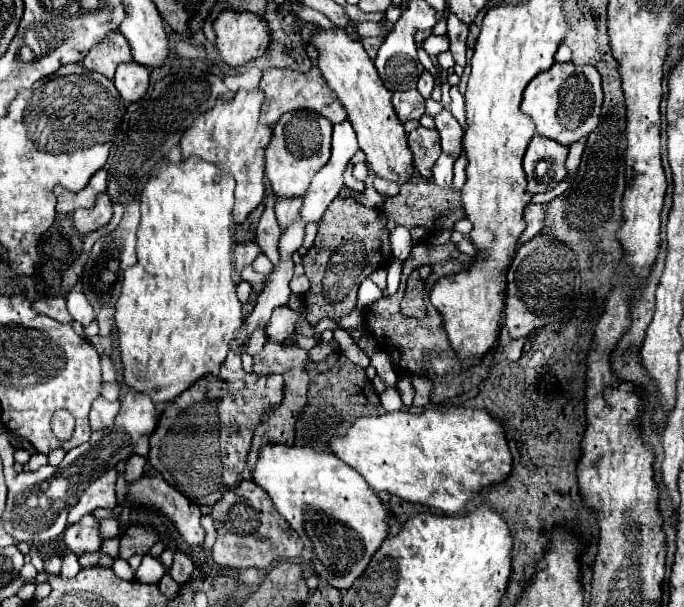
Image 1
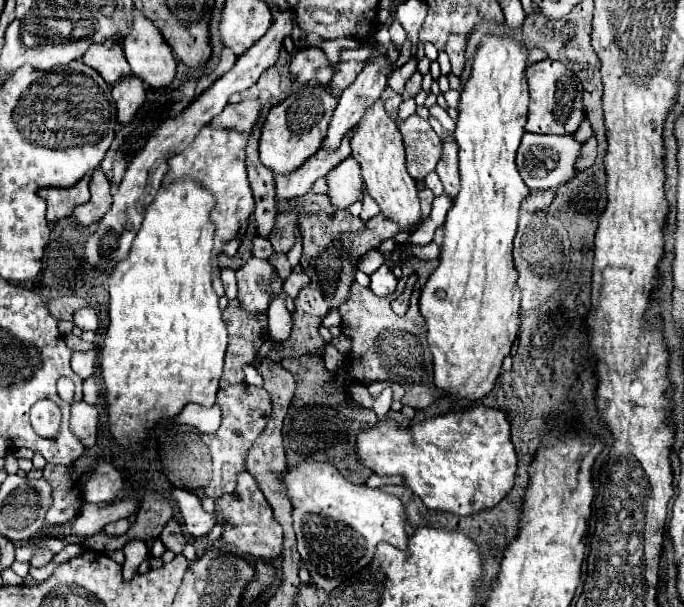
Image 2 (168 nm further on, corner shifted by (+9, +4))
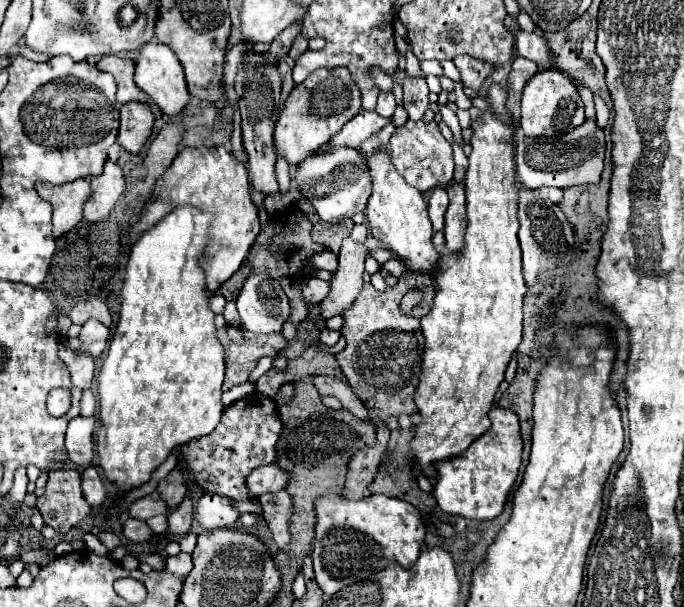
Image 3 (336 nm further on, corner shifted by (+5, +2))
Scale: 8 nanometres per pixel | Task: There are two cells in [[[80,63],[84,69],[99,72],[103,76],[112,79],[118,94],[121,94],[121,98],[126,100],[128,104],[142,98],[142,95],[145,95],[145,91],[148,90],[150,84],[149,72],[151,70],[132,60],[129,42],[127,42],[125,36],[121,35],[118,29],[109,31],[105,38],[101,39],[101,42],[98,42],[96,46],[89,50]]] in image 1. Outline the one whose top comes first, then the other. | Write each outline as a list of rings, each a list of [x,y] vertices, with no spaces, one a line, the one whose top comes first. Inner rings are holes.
[[[118,29],[109,31],[105,38],[93,46],[81,59],[84,69],[99,72],[103,76],[112,79],[117,66],[123,62],[132,61],[131,49],[125,36]]]
[[[135,60],[123,62],[117,66],[112,82],[118,94],[121,94],[121,98],[128,104],[134,103],[145,95],[150,84],[150,71],[148,67],[140,65]]]

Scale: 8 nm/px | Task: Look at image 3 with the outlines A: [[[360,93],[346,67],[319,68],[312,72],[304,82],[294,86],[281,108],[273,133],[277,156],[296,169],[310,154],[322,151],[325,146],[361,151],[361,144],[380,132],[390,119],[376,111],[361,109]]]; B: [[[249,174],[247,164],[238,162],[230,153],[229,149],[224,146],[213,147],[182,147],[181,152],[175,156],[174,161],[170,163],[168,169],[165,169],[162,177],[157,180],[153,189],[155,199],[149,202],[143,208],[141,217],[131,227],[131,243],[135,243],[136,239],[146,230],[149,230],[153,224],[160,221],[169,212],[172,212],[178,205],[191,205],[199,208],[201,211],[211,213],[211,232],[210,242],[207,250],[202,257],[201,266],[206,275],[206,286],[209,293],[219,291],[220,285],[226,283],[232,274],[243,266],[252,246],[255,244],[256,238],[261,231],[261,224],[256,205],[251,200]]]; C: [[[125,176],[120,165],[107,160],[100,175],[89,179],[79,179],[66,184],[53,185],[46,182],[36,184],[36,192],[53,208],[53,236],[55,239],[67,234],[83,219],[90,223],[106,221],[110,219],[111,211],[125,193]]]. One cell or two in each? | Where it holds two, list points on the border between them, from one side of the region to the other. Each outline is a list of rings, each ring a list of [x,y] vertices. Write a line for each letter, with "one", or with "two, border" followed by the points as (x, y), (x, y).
A: two, border (361, 109), (328, 141), (328, 145)
B: one
C: two, border (89, 179), (90, 192), (83, 203), (83, 218)

